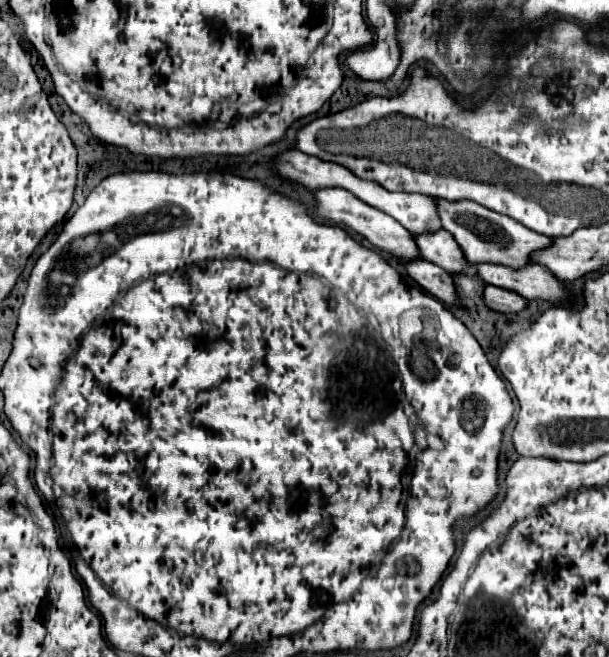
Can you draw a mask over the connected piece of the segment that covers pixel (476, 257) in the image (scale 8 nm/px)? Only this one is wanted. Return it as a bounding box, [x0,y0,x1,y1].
[438,200,552,270]

